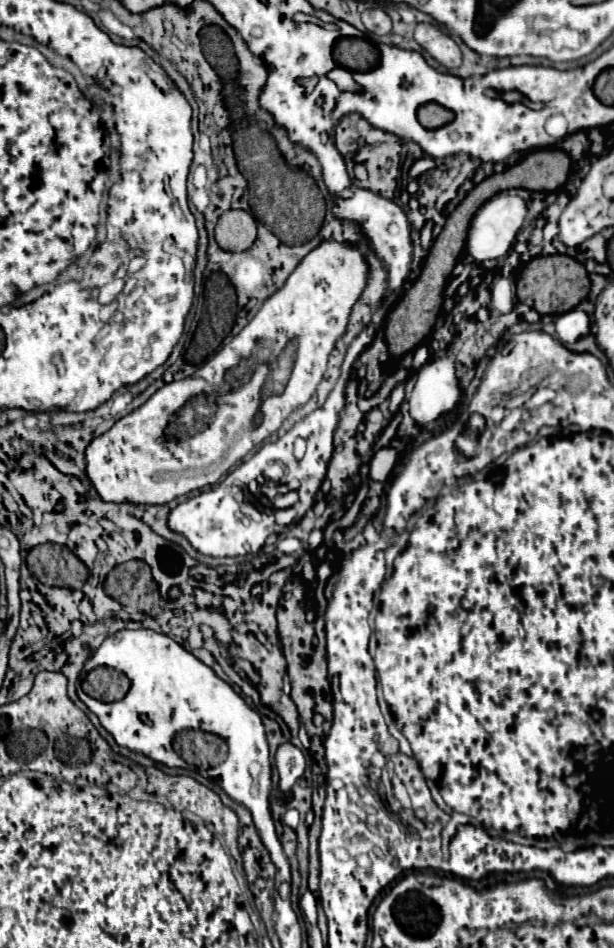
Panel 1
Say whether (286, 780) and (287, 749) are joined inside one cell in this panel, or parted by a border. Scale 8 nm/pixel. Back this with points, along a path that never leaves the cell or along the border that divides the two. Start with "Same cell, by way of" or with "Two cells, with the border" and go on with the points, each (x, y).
Same cell, by way of (281, 765)

